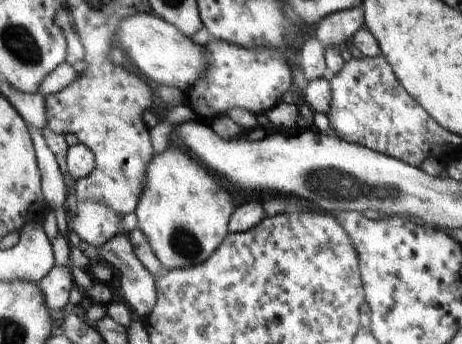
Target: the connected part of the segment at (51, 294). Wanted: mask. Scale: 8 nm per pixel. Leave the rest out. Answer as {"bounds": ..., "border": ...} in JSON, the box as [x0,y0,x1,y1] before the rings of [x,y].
{"bounds":[37,265,76,310],"border":[[[55,265],[42,281],[37,284],[42,293],[44,306],[50,310],[62,309],[69,306],[69,291],[76,286],[71,275],[70,267]]]}

